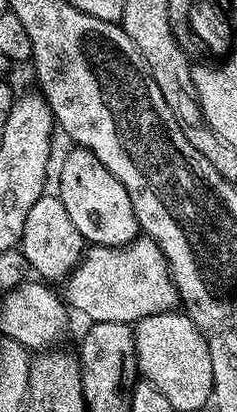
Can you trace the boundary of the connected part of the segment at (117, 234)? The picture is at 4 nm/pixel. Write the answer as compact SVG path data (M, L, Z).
M77 145L69 149L71 151L63 157L62 168L58 171L56 194L64 209L68 209L72 225L80 229L83 240L95 247L123 247L139 238L140 228L128 189L124 189L124 185L120 185L120 181L116 181L108 169L104 169L100 157Z

